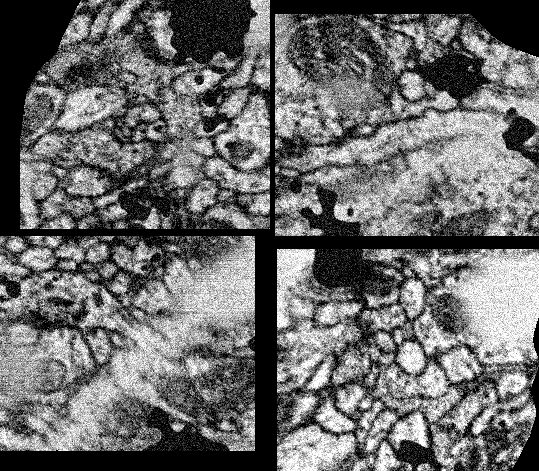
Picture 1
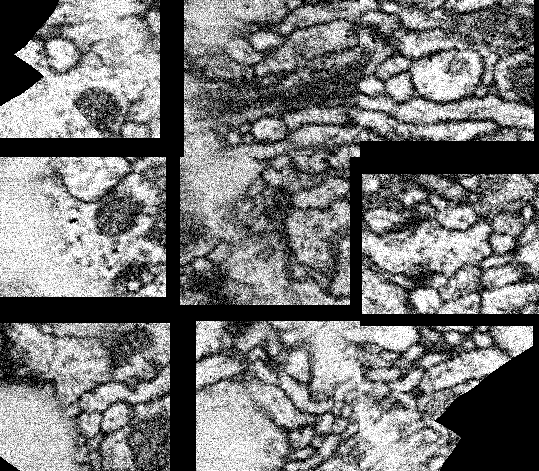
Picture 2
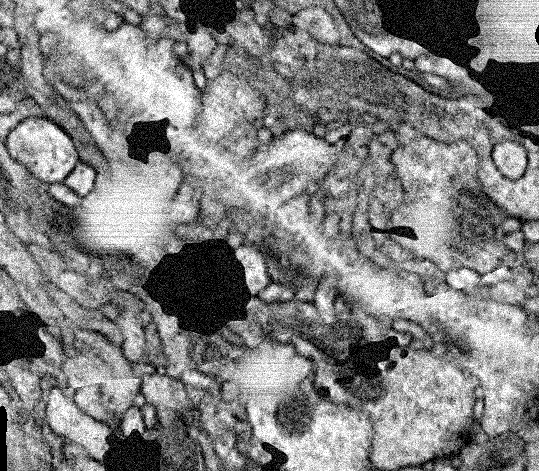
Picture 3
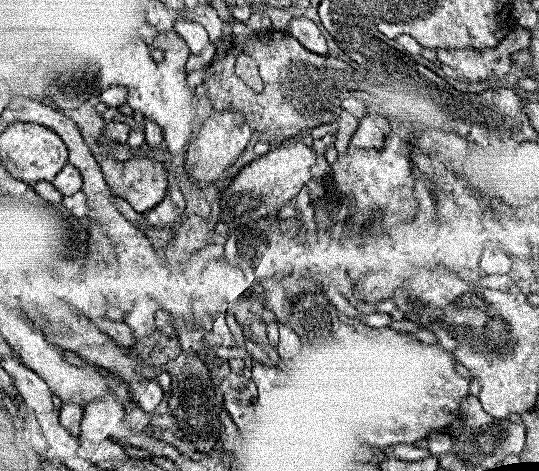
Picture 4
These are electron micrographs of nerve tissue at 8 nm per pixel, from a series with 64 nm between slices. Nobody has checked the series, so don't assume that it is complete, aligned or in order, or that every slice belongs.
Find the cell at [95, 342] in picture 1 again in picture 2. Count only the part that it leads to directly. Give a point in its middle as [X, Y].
[399, 87]

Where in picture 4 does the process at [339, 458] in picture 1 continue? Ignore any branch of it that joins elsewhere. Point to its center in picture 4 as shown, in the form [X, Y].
[103, 419]

